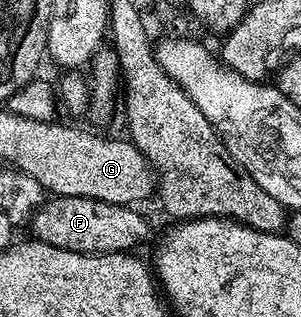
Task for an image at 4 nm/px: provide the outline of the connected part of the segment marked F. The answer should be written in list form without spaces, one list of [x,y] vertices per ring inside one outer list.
[[[58,195],[44,200],[32,212],[31,224],[38,240],[64,253],[74,251],[87,257],[100,257],[108,251],[128,252],[129,247],[141,243],[149,227],[143,216],[129,205],[95,201],[87,197]]]

